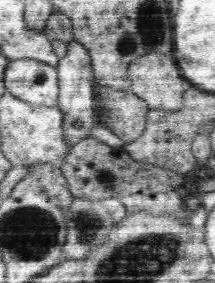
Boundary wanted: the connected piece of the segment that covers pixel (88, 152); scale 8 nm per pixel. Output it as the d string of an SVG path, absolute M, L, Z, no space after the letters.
M87 137L71 148L59 165L66 175L71 194L83 199L100 201L111 197L121 199L127 212L143 210L159 215L160 211L182 211L181 195L175 188L185 186L187 176L151 163L135 161L123 148L113 148Z

